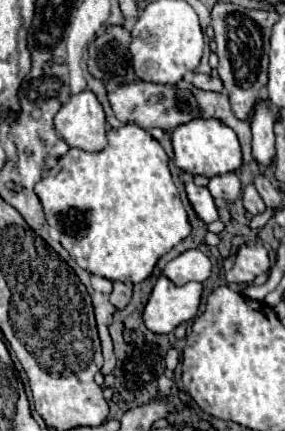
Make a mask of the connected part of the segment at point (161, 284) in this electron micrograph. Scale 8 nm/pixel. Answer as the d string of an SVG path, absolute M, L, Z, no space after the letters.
M161 275L153 285L143 311L145 327L155 333L171 333L177 325L191 321L197 315L201 291L203 285L197 281L179 287L171 279Z

